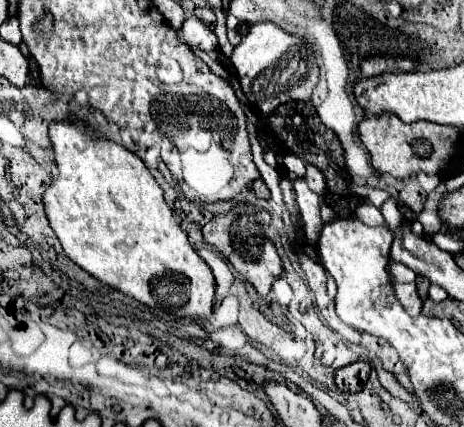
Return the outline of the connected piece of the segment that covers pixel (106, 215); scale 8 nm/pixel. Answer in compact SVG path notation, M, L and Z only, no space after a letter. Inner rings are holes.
M78 117L52 121L50 141L58 175L44 191L42 203L64 253L104 285L110 285L148 307L170 307L180 315L210 315L214 303L212 271L188 243L186 233L174 219L174 211L162 197L162 187L154 181L142 159L126 147L106 139Z

